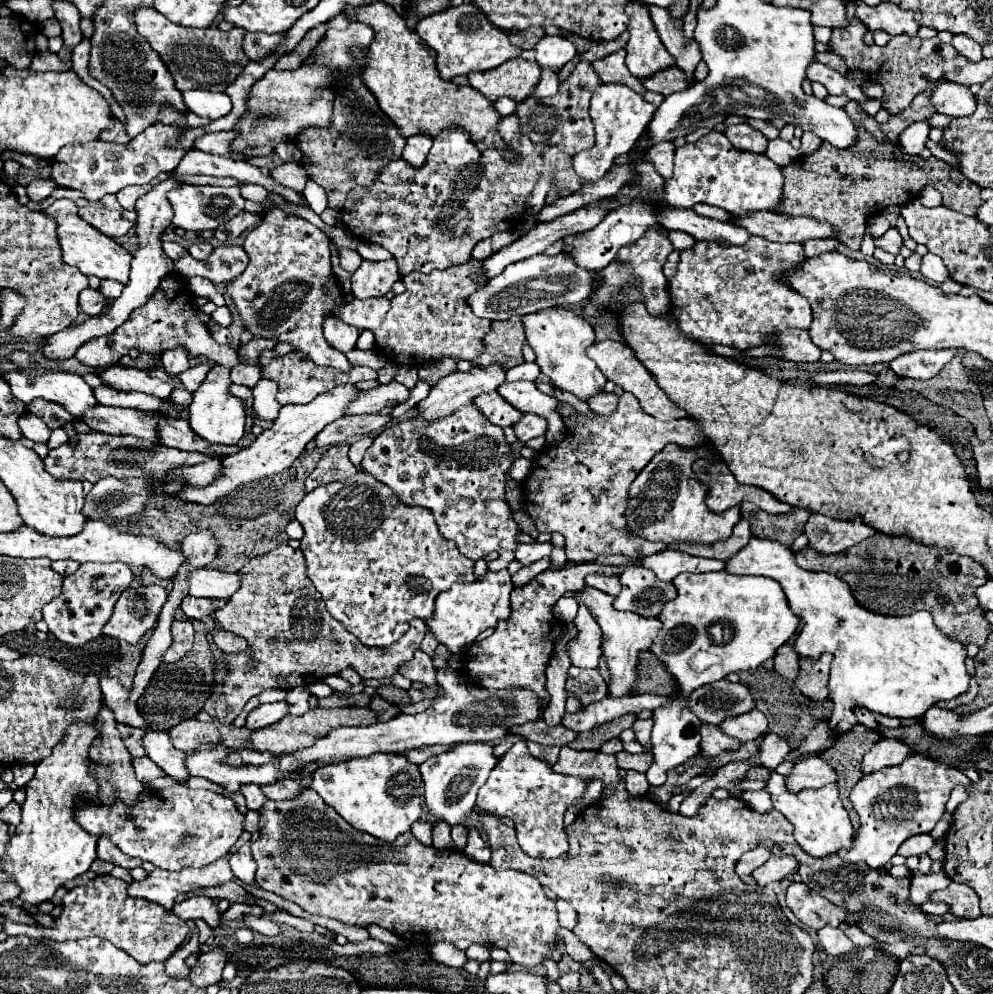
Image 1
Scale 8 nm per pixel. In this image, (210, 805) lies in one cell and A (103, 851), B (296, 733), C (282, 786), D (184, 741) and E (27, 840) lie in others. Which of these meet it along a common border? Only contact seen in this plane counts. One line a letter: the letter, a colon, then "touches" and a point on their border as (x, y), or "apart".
A: touches (120, 848)
B: apart
C: apart
D: apart
E: touches (78, 822)

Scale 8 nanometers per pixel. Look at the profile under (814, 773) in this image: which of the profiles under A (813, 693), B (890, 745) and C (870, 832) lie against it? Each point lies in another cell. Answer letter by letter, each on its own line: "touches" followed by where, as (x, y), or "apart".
A: apart
B: apart
C: apart

